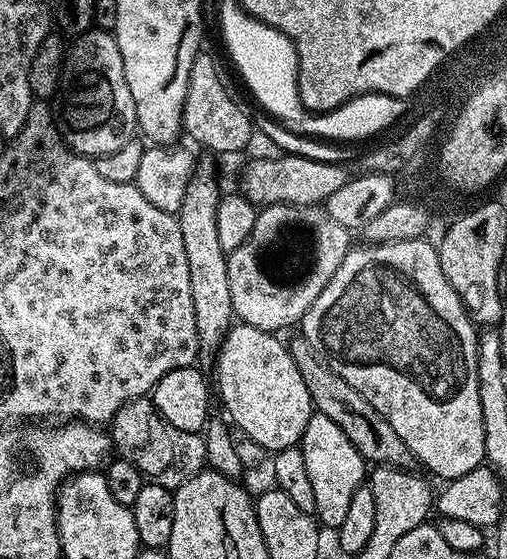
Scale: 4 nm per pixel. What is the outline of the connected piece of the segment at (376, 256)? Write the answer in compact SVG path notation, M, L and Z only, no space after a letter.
M419 238L416 240L405 240L404 242L388 242L387 244L367 243L366 248L351 247L350 253L340 262L340 270L332 274L328 286L312 302L312 306L306 311L306 316L300 321L301 335L313 346L319 354L322 363L327 364L352 390L360 390L384 418L388 418L388 426L400 434L400 442L408 446L408 450L413 454L415 461L427 468L427 473L435 472L438 476L443 476L443 481L449 482L468 474L468 470L476 470L483 467L486 455L484 454L484 410L480 410L480 386L476 380L476 358L478 357L478 332L476 325L466 312L466 307L460 302L456 290L444 278L444 270L440 270L440 258L437 247L433 243L429 244L429 239Z

